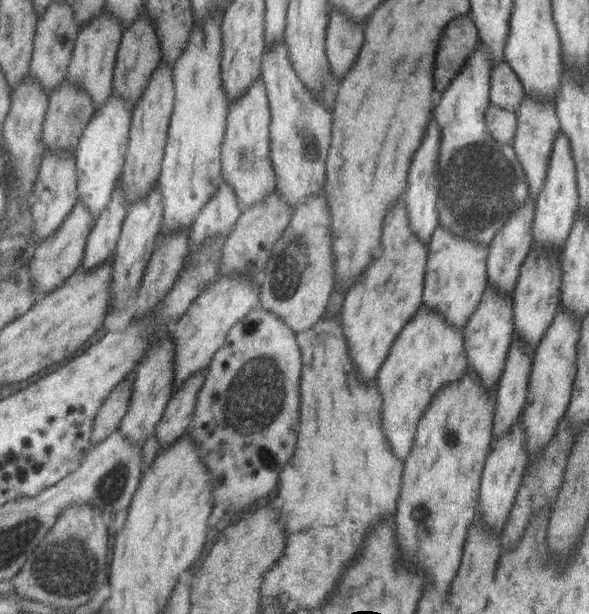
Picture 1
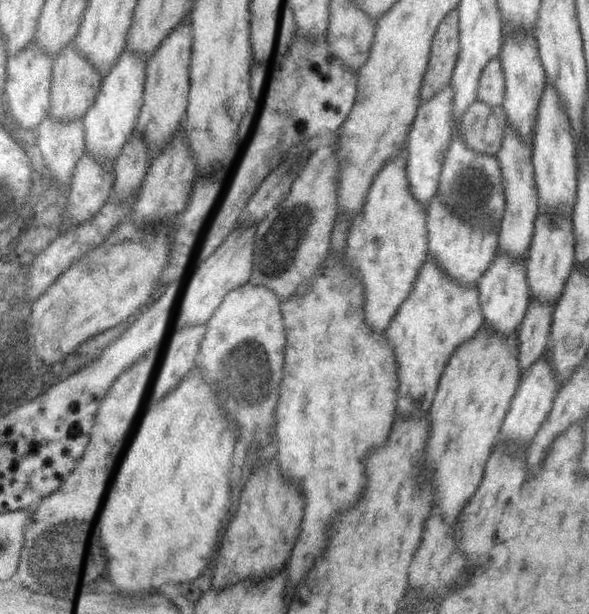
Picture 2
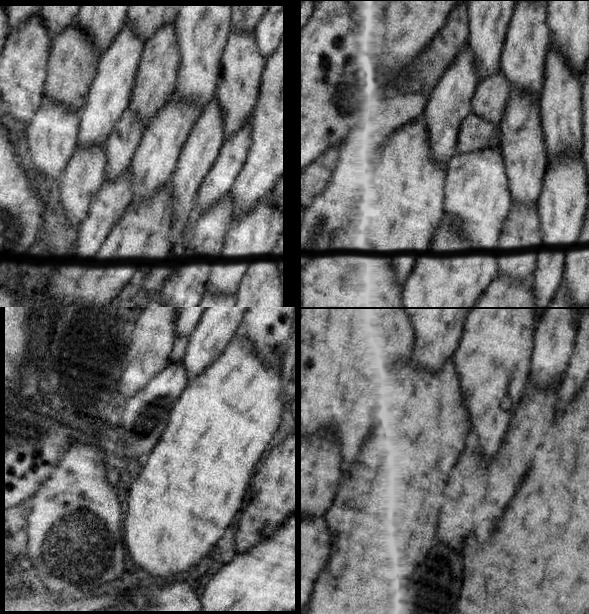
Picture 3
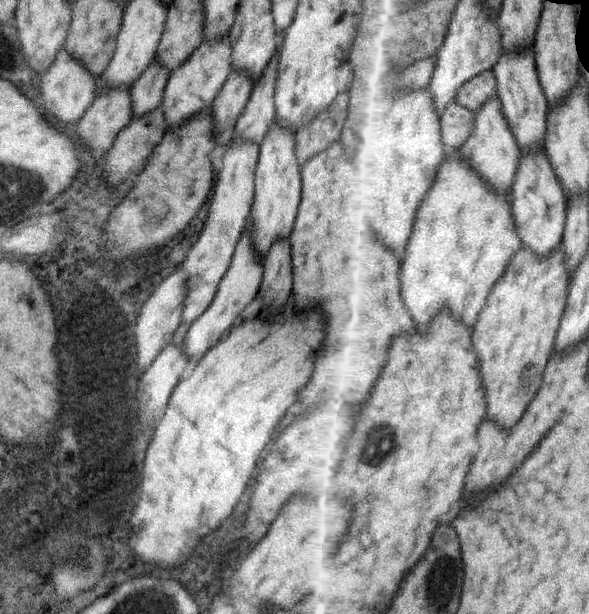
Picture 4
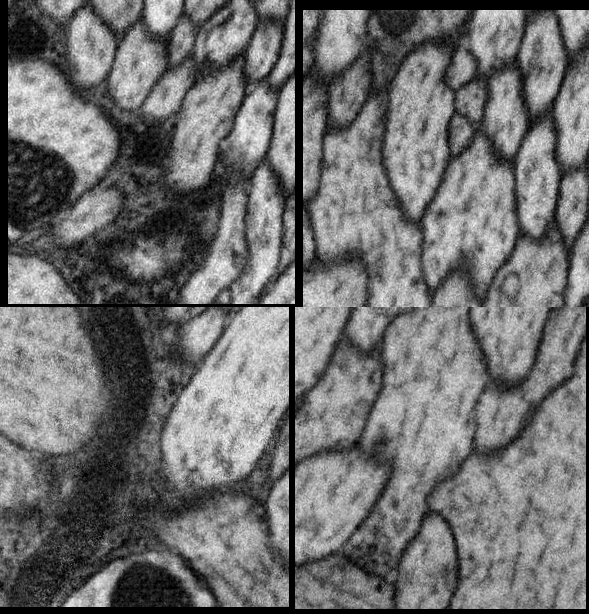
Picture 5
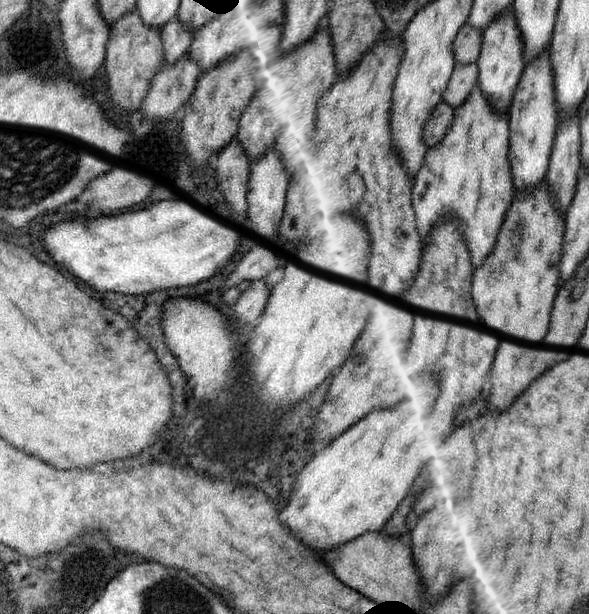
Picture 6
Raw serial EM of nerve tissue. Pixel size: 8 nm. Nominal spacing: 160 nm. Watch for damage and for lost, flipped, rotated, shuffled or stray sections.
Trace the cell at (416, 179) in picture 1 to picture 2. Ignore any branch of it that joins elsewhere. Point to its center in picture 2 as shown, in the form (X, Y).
(434, 133)

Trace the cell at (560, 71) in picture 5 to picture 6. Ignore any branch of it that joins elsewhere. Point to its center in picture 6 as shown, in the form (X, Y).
(536, 4)

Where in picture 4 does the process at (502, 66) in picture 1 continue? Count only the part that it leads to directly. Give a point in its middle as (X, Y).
(473, 95)

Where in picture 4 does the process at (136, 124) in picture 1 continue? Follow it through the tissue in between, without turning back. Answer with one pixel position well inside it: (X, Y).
(186, 26)

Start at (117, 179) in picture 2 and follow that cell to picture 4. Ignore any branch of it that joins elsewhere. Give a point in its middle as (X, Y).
(148, 90)

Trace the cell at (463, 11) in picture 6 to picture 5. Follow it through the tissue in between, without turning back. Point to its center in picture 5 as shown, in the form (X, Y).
(417, 147)

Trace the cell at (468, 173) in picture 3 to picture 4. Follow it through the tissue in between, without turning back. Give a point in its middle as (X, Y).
(492, 152)

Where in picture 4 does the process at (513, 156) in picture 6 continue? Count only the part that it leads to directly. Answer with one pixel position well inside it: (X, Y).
(540, 202)

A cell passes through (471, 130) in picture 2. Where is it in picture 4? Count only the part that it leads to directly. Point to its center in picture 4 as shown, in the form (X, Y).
(457, 120)

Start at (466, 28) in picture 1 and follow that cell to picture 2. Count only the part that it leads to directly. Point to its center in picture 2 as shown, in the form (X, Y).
(443, 57)

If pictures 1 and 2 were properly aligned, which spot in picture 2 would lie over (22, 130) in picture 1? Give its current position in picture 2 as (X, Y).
(19, 128)

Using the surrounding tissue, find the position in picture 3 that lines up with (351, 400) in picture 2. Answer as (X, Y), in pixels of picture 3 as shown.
(364, 403)

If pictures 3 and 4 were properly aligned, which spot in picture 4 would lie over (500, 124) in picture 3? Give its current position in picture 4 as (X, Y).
(496, 115)

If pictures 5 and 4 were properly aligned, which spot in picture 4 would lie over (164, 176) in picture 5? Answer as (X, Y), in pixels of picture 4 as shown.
(159, 179)

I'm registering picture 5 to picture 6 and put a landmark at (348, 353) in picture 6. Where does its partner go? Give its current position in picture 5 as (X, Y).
(327, 365)

